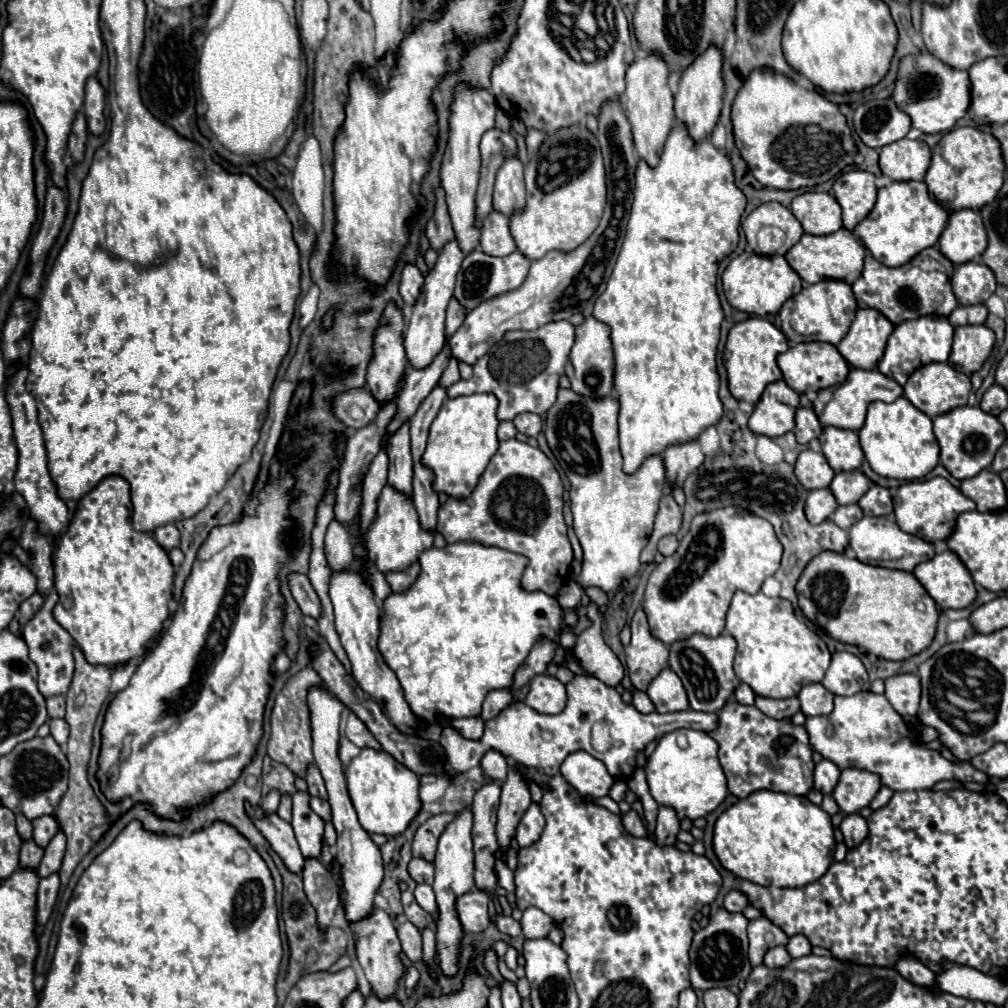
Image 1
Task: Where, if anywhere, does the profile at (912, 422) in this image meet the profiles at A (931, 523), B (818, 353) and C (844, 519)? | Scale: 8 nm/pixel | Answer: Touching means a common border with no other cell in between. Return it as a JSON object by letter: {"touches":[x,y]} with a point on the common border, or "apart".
{"A":{"touches":[913,480]},"B":"apart","C":"apart"}

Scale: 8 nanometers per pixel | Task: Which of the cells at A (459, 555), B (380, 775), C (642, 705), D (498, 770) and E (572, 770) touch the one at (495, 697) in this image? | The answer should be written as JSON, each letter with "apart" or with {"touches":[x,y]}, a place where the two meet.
{"A":{"touches":[487,694]},"B":"apart","C":"apart","D":"apart","E":"apart"}

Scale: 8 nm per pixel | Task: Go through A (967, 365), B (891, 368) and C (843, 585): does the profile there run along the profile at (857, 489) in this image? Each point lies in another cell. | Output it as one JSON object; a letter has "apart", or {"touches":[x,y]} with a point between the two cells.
{"A":"apart","B":"apart","C":"apart"}

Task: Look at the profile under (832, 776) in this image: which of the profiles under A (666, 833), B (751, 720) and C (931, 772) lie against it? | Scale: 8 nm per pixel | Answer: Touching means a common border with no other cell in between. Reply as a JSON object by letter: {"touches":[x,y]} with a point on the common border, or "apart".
{"A":"apart","B":{"touches":[813,776]},"C":{"touches":[833,763]}}

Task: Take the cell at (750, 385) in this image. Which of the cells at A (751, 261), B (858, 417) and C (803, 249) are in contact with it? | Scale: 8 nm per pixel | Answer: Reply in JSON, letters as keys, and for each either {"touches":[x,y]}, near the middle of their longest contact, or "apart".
{"A":{"touches":[755,316]},"B":"apart","C":"apart"}

